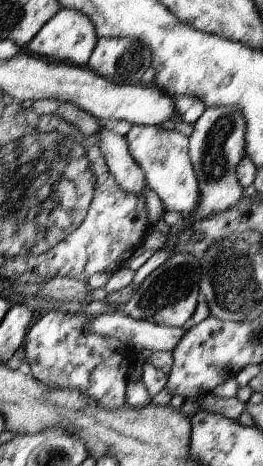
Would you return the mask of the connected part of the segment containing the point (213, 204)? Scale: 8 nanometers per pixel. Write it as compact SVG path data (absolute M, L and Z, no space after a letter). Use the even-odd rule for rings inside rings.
M208 106L193 124L194 130L189 137L189 156L199 181L199 200L193 214L182 218L176 229L189 228L197 220L226 211L244 197L244 188L237 178L237 165L247 155L247 121L244 114L232 106Z

